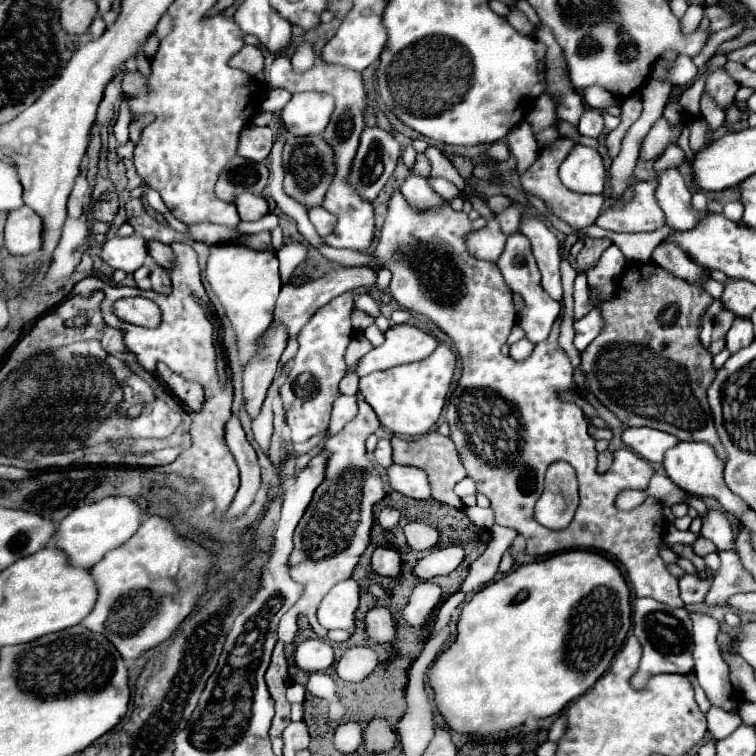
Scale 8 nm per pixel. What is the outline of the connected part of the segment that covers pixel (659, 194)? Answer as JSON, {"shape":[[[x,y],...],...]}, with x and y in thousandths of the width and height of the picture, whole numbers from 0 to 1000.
{"shape":[[[882,222],[869,228],[866,262],[880,280],[880,296],[893,304],[911,304],[933,283],[922,283],[914,275],[914,254],[906,246],[903,233],[896,222]]]}

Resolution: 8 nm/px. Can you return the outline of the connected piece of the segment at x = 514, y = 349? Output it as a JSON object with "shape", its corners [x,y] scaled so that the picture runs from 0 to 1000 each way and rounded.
{"shape":[[[689,447],[687,452],[676,455],[676,474],[679,476],[694,476],[702,468],[702,452],[697,447]]]}

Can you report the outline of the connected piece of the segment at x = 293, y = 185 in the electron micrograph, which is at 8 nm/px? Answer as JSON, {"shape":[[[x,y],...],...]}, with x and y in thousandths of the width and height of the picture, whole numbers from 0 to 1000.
{"shape":[[[385,180],[380,183],[377,193],[374,193],[374,222],[377,222],[377,238],[374,238],[374,249],[377,257],[385,259],[388,265],[398,267],[398,270],[425,270],[433,246],[438,241],[438,233],[443,228],[443,209],[440,209],[440,198],[430,190],[430,185],[425,180]]]}

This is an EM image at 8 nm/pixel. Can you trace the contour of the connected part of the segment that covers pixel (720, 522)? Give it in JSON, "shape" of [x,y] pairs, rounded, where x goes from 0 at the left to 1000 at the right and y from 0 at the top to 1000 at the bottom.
{"shape":[[[938,672],[935,680],[927,683],[927,688],[930,688],[930,698],[927,698],[930,712],[946,717],[951,730],[975,730],[970,693],[959,677],[948,677]]]}

